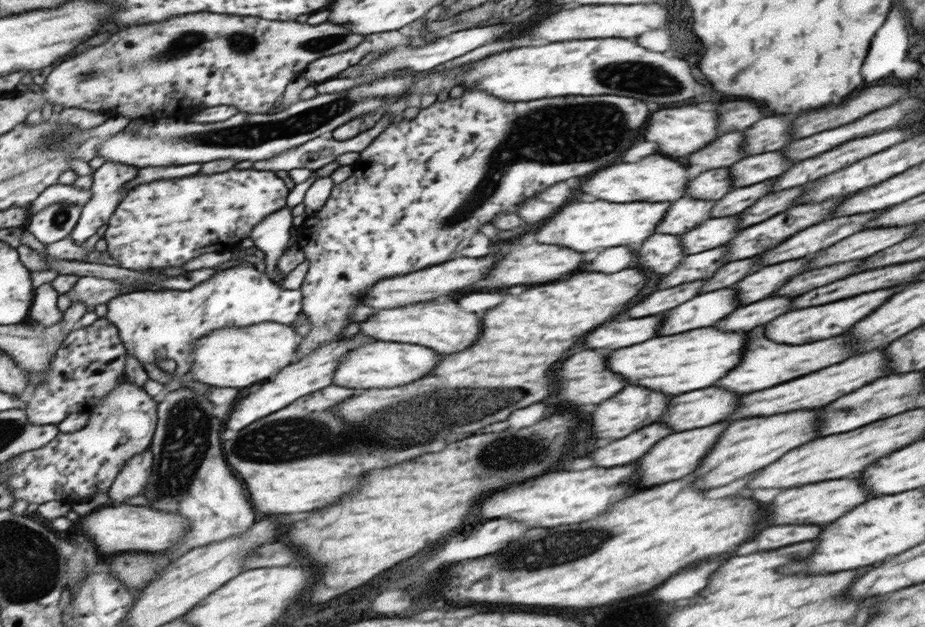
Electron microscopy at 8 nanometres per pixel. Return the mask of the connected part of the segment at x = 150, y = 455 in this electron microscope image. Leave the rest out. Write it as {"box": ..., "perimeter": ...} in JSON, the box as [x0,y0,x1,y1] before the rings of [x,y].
{"box":[112,450,156,504],"perimeter":[[[152,450],[136,456],[134,460],[128,462],[128,468],[118,475],[114,486],[112,487],[112,498],[116,504],[124,504],[124,500],[132,496],[140,496],[152,476],[152,468],[156,464],[156,456]]]}

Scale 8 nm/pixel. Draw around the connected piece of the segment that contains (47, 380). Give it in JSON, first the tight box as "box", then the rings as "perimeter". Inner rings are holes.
{"box":[29,317,129,426],"perimeter":[[[102,317],[93,325],[76,328],[62,343],[50,363],[48,375],[44,376],[29,402],[30,422],[42,426],[60,424],[76,412],[92,413],[106,395],[125,382],[129,355],[120,327],[110,319]]]}

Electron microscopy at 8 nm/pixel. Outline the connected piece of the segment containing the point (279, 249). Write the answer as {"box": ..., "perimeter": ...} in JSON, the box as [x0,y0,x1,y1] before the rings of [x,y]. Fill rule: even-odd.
{"box":[252,207,294,276],"perimeter":[[[284,207],[280,211],[266,217],[262,223],[256,226],[256,229],[252,231],[252,238],[256,242],[256,247],[260,250],[260,253],[266,257],[267,271],[270,276],[278,272],[276,267],[279,267],[282,256],[288,250],[288,242],[290,242],[290,237],[292,236],[292,230],[294,226],[294,210],[290,207]]]}

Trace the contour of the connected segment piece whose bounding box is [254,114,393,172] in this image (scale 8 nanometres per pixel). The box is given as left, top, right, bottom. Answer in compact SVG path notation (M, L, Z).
M384 114L382 120L370 130L358 134L356 138L347 141L336 140L333 136L315 138L304 146L282 152L276 158L255 162L254 168L262 171L286 170L289 172L296 168L310 168L317 171L319 168L324 168L324 166L338 161L342 154L361 153L392 122L393 117Z

